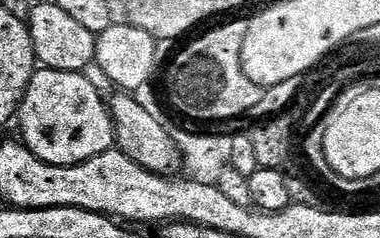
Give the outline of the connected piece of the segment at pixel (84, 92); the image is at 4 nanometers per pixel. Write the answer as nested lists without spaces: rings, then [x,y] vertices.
[[[36,69],[17,111],[21,141],[54,166],[76,166],[116,145],[115,126],[104,95],[73,71]]]

